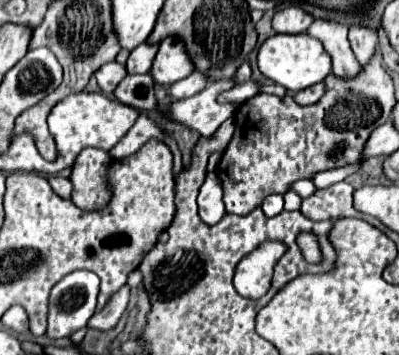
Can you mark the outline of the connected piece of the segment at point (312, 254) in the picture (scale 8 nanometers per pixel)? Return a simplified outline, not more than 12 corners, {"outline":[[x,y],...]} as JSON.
{"outline":[[302,231],[296,243],[308,263],[322,261],[318,235]]}

